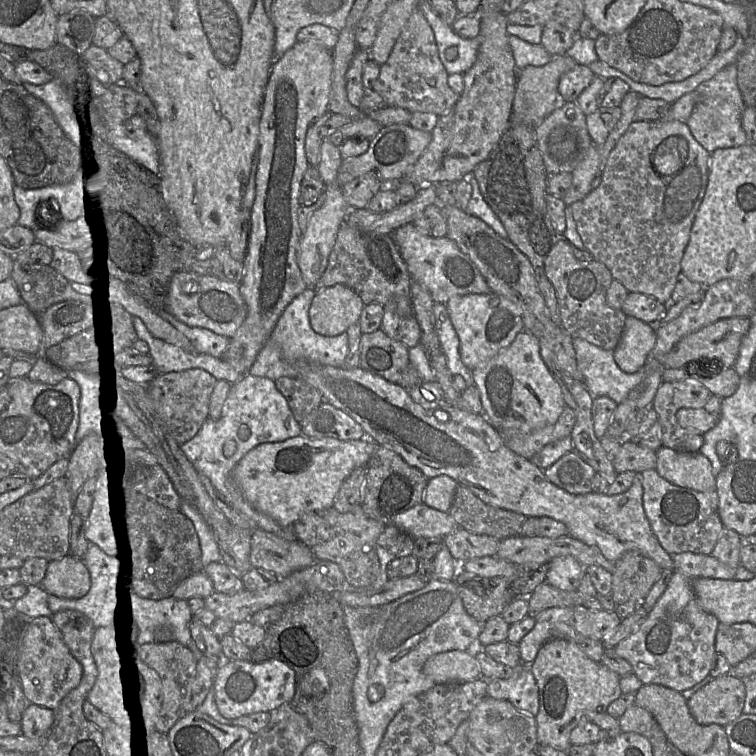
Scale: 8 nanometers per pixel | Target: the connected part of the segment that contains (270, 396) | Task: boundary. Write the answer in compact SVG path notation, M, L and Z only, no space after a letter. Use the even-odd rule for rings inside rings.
M247 373L231 385L221 417L218 420L208 417L199 432L182 444L181 449L195 470L207 476L225 499L239 512L250 518L258 528L286 540L296 540L296 535L291 528L282 527L273 518L258 511L246 500L233 478L233 471L238 462L259 444L280 442L299 436L302 434L301 426L273 380ZM229 440L236 441L237 451L232 457L225 457L223 447Z

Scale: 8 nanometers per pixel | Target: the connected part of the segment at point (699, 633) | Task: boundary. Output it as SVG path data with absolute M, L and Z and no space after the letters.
M692 552L670 555L674 568L665 592L638 630L620 641L614 651L631 664L633 674L644 685L658 684L682 692L708 676L716 655L715 636L719 625L714 615L698 606L691 582L698 577L731 580L735 569L711 555Z

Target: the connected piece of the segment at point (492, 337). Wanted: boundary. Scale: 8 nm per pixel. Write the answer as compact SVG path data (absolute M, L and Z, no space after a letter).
M494 292L456 295L445 306L459 337L461 360L470 370L485 366L524 329L521 310L513 302Z

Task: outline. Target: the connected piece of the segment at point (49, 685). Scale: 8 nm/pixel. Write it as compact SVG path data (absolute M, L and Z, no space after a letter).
M41 616L21 621L12 635L12 647L22 690L28 702L30 704L36 704L51 710L56 710L61 700L79 684L82 677L82 667L64 644L51 617Z

